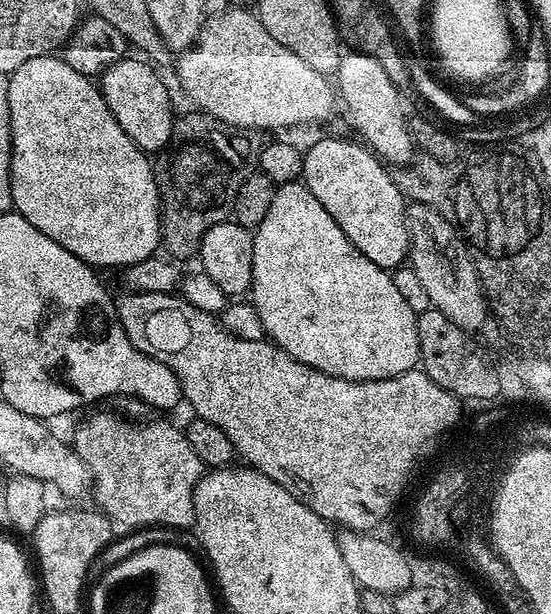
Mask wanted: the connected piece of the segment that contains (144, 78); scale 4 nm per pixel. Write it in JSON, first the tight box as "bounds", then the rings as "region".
{"bounds":[103,56,177,152],"region":[[[125,56],[120,62],[114,62],[109,69],[103,71],[103,99],[105,104],[109,104],[117,124],[125,128],[125,132],[140,148],[147,152],[166,151],[177,125],[177,118],[175,119],[175,114],[171,111],[171,94],[167,91],[166,84],[159,79],[160,71],[154,65],[138,57],[131,57]]]}

